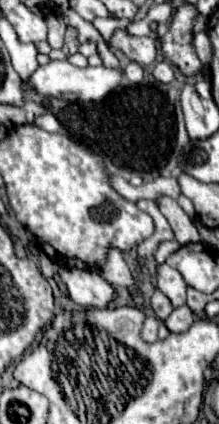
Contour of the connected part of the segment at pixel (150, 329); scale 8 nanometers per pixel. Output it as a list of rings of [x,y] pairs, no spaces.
[[[148,316],[142,328],[142,340],[144,342],[156,342],[158,340],[158,320],[154,316]]]

